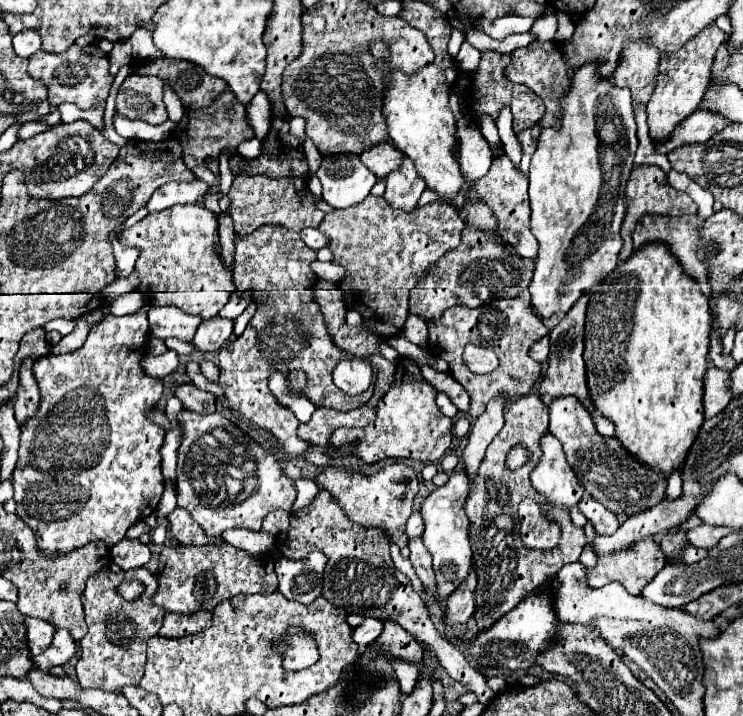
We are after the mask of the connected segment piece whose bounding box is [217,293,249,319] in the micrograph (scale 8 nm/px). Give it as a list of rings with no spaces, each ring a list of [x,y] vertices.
[[[231,295],[231,299],[227,301],[227,305],[219,311],[219,315],[217,317],[227,317],[227,319],[235,319],[235,317],[239,317],[243,311],[245,311],[245,307],[249,305],[249,299],[247,297],[243,297],[243,295]]]

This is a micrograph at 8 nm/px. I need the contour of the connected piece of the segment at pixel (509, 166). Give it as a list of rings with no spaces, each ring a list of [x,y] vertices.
[[[501,155],[501,157],[493,159],[491,171],[483,179],[479,179],[479,183],[475,183],[475,191],[479,193],[479,199],[493,211],[493,215],[497,219],[499,239],[505,245],[509,245],[519,257],[535,261],[539,243],[529,229],[531,207],[529,207],[529,197],[527,197],[527,177],[513,167],[513,163],[509,161],[507,155]]]

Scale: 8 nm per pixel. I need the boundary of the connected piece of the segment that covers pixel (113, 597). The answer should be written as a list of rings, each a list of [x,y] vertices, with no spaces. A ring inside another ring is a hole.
[[[113,563],[103,567],[103,571],[91,575],[87,579],[83,591],[83,607],[85,607],[85,621],[87,621],[87,635],[79,641],[81,643],[81,657],[75,665],[77,679],[81,687],[103,689],[103,691],[117,691],[121,685],[139,685],[145,673],[145,655],[147,655],[147,639],[159,633],[163,623],[165,609],[155,607],[151,597],[159,581],[153,573],[145,567],[133,571],[121,571]],[[123,581],[143,581],[145,591],[137,601],[123,601],[117,595],[117,585]]]

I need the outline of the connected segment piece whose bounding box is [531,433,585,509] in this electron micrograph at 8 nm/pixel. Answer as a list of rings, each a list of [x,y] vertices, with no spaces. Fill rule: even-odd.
[[[545,433],[541,437],[541,451],[543,455],[531,471],[533,487],[553,505],[571,509],[577,501],[583,499],[583,485],[569,467],[559,439],[555,439],[551,433]]]

